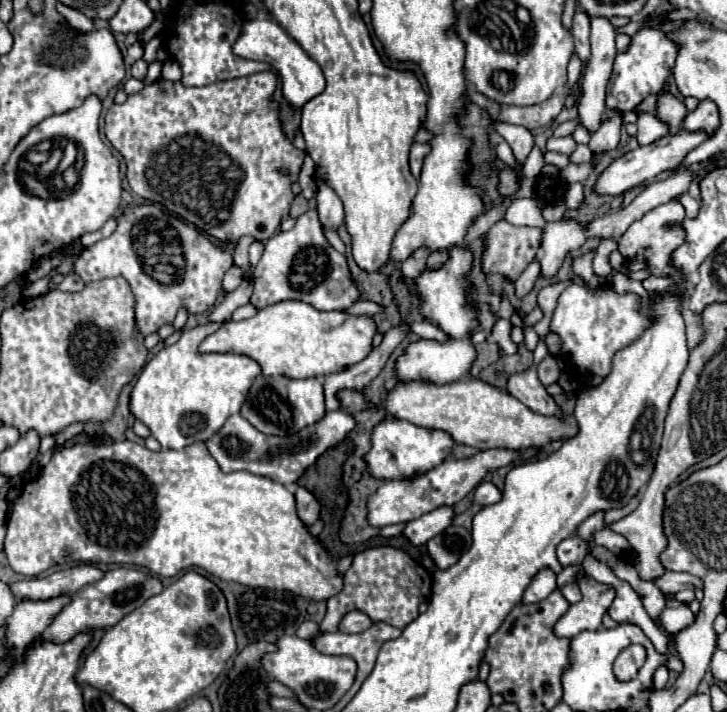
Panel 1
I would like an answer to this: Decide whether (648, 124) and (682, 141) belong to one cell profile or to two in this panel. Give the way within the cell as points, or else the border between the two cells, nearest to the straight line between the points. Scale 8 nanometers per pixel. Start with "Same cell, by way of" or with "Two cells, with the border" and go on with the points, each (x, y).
Two cells, with the border (640, 145), (652, 144), (653, 142), (659, 140), (659, 138), (663, 138), (663, 136), (667, 136), (667, 134), (670, 133)

